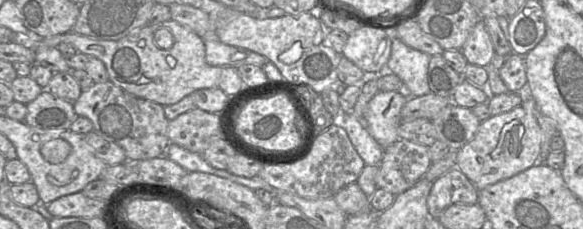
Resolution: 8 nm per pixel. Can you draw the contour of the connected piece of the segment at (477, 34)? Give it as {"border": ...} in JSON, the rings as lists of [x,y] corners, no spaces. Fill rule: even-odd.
{"border":[[[480,20],[461,48],[461,52],[469,64],[487,67],[495,51],[483,20]]]}

